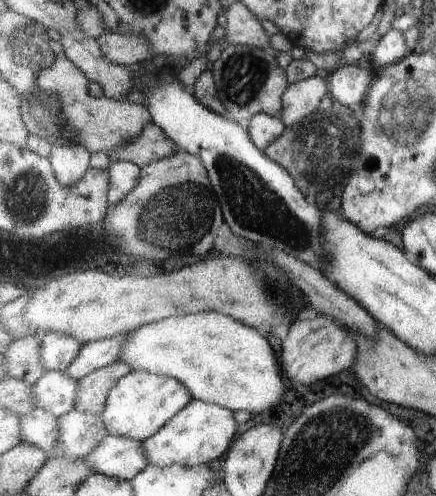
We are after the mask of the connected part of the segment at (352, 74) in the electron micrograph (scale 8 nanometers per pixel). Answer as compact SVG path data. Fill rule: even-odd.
M338 64L327 77L329 91L335 104L349 107L364 102L372 84L372 71L357 64Z

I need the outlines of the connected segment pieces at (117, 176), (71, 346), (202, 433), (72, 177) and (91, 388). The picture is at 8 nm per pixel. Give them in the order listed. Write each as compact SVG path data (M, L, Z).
M118 162L111 164L111 194L110 204L112 208L120 206L128 200L128 196L138 188L142 180L142 167L135 162Z
M60 330L48 331L44 336L44 362L50 371L69 370L70 366L80 358L86 340L81 340L74 334L60 332Z
M195 399L190 406L177 414L156 436L146 441L152 462L158 466L184 464L196 466L219 463L231 451L243 428L236 421L236 414L220 404Z
M54 143L51 157L59 180L67 187L80 182L91 168L90 156L92 156L92 152L88 150L88 146L84 146L84 143Z
M121 359L110 366L98 369L82 380L82 398L78 409L86 412L103 412L108 408L108 400L112 390L120 384L124 377L134 372L134 366Z

